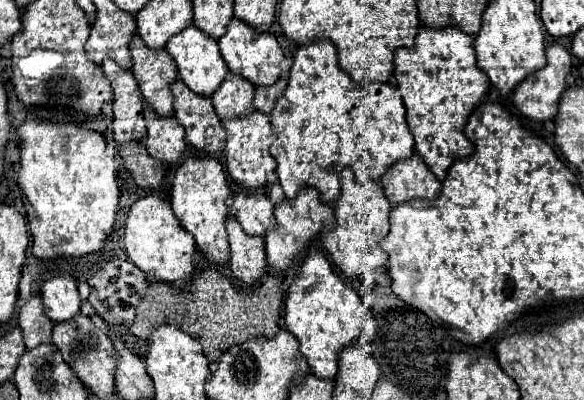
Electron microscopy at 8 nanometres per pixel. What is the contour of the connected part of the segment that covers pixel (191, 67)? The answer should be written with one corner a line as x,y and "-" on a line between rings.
194,23
188,25
188,29
182,29
182,33
176,33
174,37
170,37
170,41
166,43
166,51
174,57
176,67
178,67
178,77
194,91
200,95
212,95
218,85
224,81
228,67
220,55
220,49
216,45
216,41
204,33
202,29
198,29

